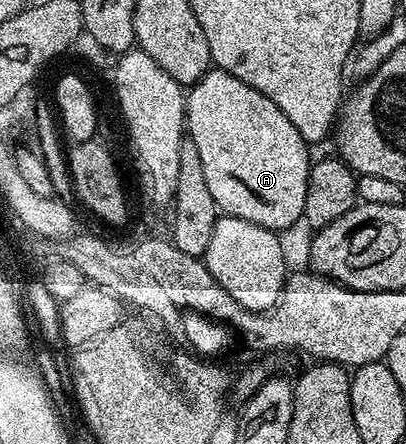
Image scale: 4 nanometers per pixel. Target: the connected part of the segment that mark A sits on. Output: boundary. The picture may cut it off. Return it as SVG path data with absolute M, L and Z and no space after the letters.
M217 67L211 68L210 72L202 76L202 80L193 85L186 97L186 129L189 140L194 141L196 151L200 151L200 163L204 163L204 183L208 183L208 191L212 191L212 199L225 216L239 217L248 223L256 223L260 227L275 231L283 231L282 229L288 228L289 225L303 220L304 195L308 191L308 175L310 174L312 156L310 157L309 151L306 150L309 149L308 143L300 135L300 131L296 131L296 127L292 127L292 119L288 119L288 115L284 115L284 111L280 111L280 107L276 107L276 103L272 103L272 99L268 99L248 83L236 79L231 73L226 73Z

